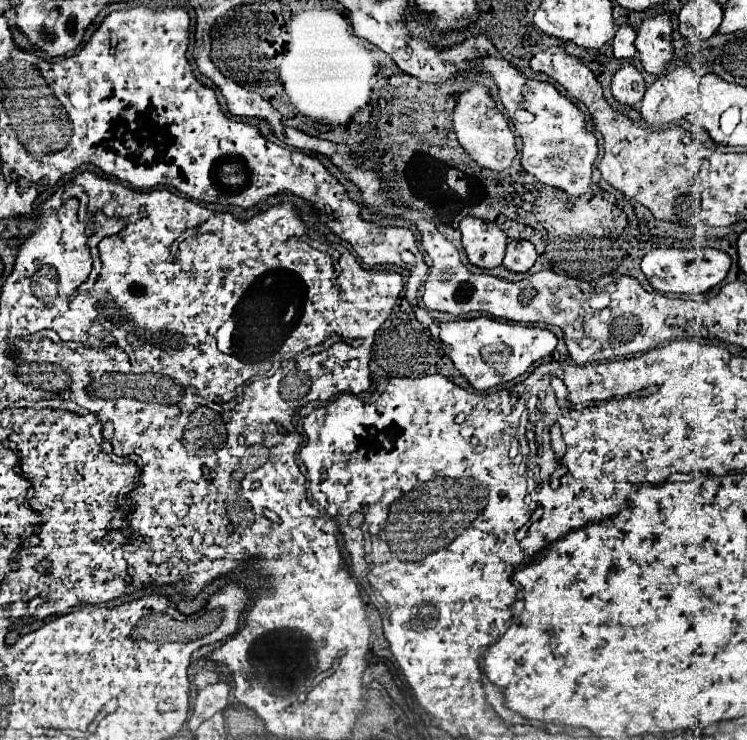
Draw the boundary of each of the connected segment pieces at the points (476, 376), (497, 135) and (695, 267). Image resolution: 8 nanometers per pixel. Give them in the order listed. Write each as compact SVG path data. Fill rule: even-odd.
M488 316L442 324L440 340L448 346L448 356L456 370L470 382L474 390L480 392L526 374L538 360L550 356L558 344L558 338L550 330L510 324Z
M474 84L468 92L460 94L454 110L454 130L460 146L470 154L470 158L488 170L506 170L516 158L516 138L510 130L508 120L498 112L488 88Z
M656 248L642 258L642 272L654 286L654 290L672 294L706 294L710 288L718 286L728 276L728 270L730 256L714 248Z

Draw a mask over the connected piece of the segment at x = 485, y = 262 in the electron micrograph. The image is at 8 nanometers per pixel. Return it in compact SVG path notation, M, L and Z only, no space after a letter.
M464 218L460 224L462 246L470 264L478 268L496 268L504 260L506 234L490 222Z

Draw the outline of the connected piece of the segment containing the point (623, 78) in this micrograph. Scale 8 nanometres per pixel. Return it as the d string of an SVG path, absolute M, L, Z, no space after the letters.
M626 62L612 78L612 96L620 104L628 106L630 110L636 110L644 92L646 92L644 78L640 76L640 72L632 64Z

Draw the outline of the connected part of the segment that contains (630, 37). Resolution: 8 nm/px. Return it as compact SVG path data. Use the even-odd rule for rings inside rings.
M624 24L618 28L614 40L612 40L612 48L614 48L614 56L618 60L630 60L636 56L636 48L634 48L634 38L636 38L636 32L632 26Z

